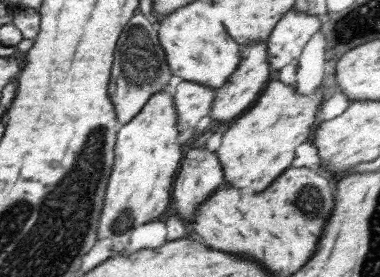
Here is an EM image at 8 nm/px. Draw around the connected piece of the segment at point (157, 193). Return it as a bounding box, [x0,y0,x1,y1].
[97,91,183,252]

